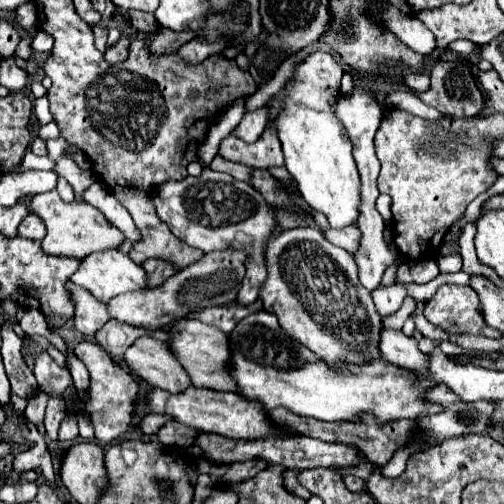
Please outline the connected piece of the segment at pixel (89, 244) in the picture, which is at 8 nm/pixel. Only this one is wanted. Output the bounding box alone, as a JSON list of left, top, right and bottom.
[31,191,125,259]

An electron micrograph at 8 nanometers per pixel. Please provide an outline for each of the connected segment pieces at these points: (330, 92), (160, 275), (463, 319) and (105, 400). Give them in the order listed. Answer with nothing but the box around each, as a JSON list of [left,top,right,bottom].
[[275,51,361,229],[143,259,177,287],[425,285,485,335],[75,341,137,443]]

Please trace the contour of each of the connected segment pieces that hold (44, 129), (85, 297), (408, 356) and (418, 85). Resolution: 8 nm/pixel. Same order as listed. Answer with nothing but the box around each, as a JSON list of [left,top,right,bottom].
[[37,121,61,139],[67,283,109,335],[381,331,425,369],[402,70,430,91]]

